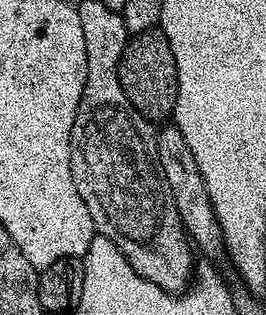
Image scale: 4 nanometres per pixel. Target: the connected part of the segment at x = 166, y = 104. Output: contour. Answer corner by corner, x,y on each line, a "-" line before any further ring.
151,30
131,35
124,46
118,73
120,86
124,86
124,94
128,94
128,102
132,102
132,106
136,106
136,110
147,120
166,122
173,117
178,97
176,58
172,54
168,38
162,31

